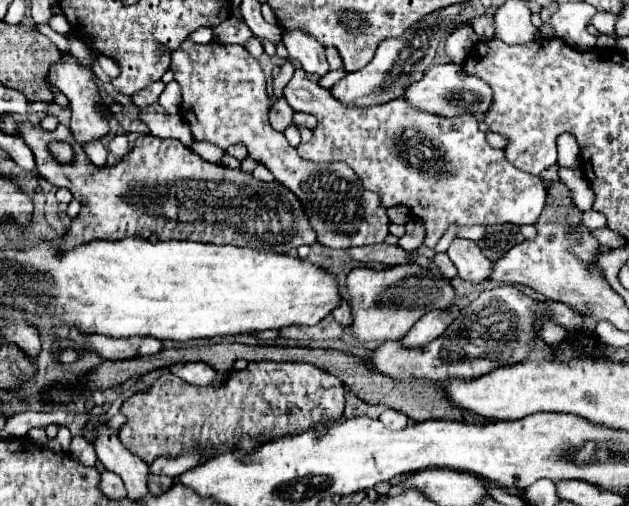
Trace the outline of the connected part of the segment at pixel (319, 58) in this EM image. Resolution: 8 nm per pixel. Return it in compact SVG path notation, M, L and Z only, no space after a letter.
M293 29L283 35L283 45L287 47L287 53L291 59L297 59L301 67L307 73L325 75L329 71L329 65L325 61L325 49L315 41L313 35L305 33L303 29Z

